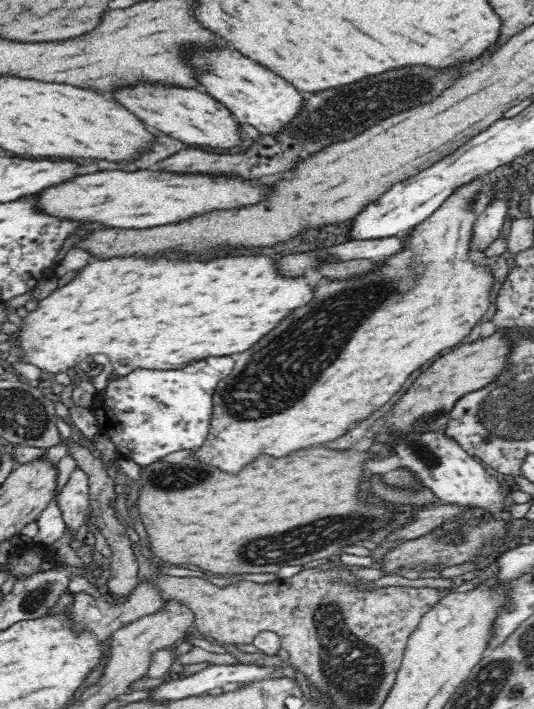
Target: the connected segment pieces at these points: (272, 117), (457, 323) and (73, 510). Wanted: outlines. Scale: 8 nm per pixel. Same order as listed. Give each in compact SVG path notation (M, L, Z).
M220 48L214 52L190 52L190 62L194 64L204 92L221 102L239 124L250 124L261 134L276 137L288 126L302 110L304 97L302 93L287 80L278 76L265 66L238 54L236 50Z
M478 177L467 185L457 188L425 221L411 228L406 234L407 239L402 250L392 256L382 258L383 263L369 273L344 280L322 277L315 285L316 290L308 306L302 306L302 308L290 312L288 318L284 318L270 334L266 334L266 338L262 338L250 350L232 355L231 358L235 361L234 369L229 376L218 382L213 396L213 414L210 418L208 436L202 446L194 449L191 458L212 464L224 472L236 474L242 470L242 466L250 464L258 454L272 454L272 456L280 458L280 456L286 456L286 454L300 450L304 446L310 446L310 444L322 444L322 442L336 440L350 428L352 422L369 417L378 408L384 406L400 390L402 384L410 378L412 372L417 372L420 366L424 366L426 362L436 358L442 350L460 344L470 334L470 330L480 322L480 318L486 314L486 310L490 308L489 290L494 284L494 277L491 275L490 269L479 266L477 262L470 261L468 257L472 241L472 226L478 216L478 212L472 207L472 202L474 202L476 194L487 186L484 178Z
M78 466L70 474L70 479L57 494L57 503L62 511L62 518L73 538L84 533L84 516L89 505L88 476Z

